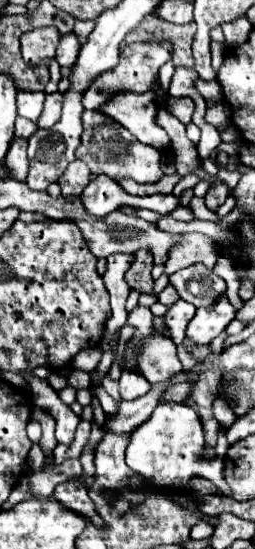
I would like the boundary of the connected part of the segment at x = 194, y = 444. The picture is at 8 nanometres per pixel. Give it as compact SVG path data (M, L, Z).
M161 402L155 408L155 414L133 432L125 460L131 470L139 472L155 488L183 488L189 478L203 476L229 494L227 484L223 482L223 458L201 460L203 448L203 426L197 412L187 404Z

